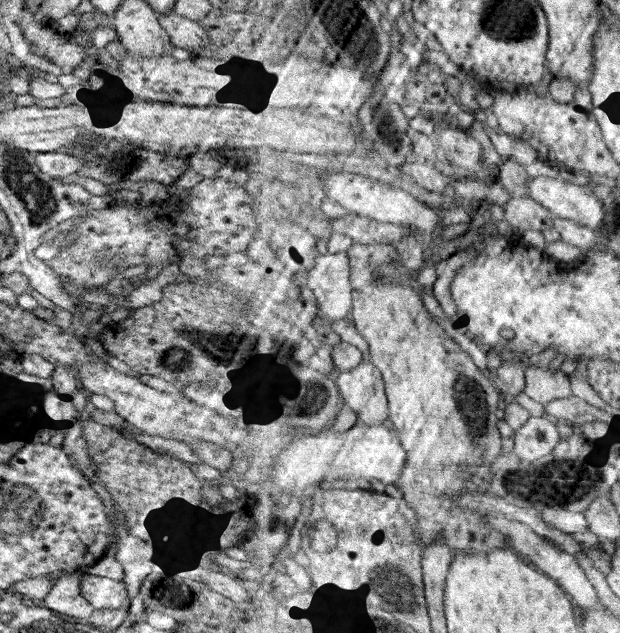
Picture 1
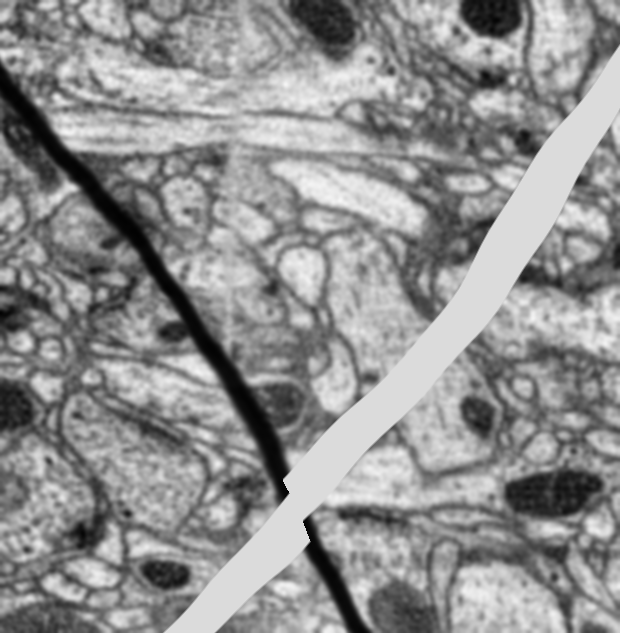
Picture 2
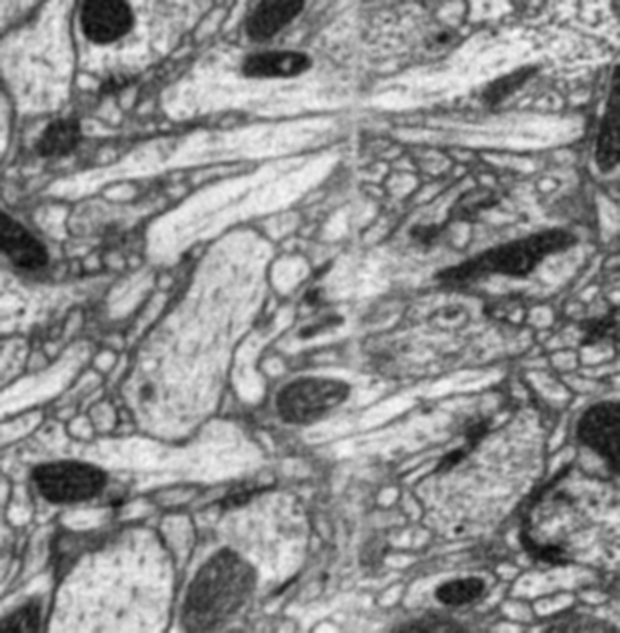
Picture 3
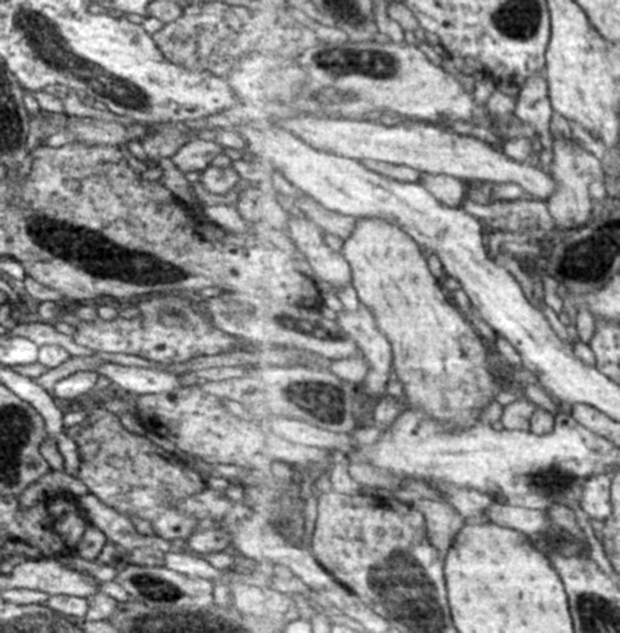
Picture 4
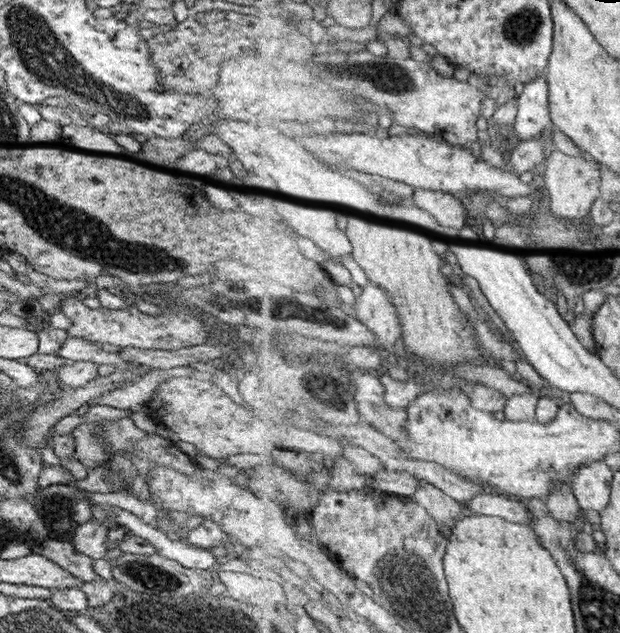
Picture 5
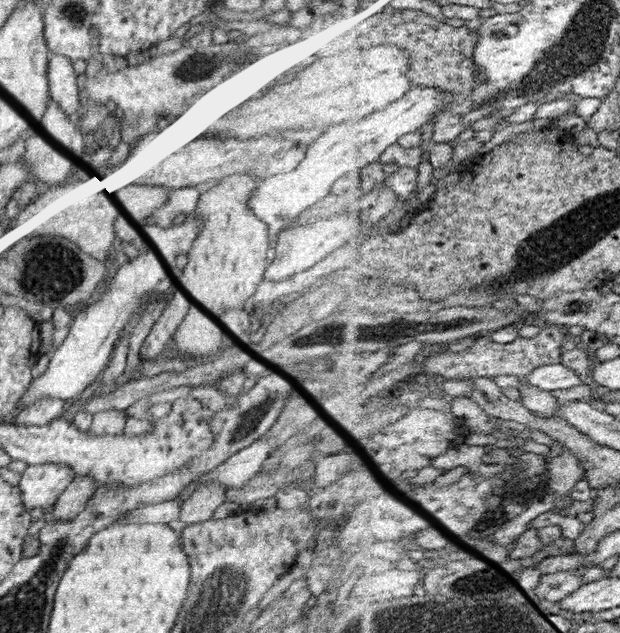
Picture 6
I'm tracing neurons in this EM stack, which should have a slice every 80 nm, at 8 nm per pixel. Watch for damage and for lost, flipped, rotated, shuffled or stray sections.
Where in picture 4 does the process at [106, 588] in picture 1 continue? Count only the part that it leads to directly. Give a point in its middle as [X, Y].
[47, 576]

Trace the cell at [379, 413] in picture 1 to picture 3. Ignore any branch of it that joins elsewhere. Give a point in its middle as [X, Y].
[250, 388]

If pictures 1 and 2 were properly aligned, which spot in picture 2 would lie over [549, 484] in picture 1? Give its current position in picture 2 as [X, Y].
[549, 495]

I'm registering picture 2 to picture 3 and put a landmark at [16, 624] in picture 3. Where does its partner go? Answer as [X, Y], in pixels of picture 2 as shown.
[597, 631]

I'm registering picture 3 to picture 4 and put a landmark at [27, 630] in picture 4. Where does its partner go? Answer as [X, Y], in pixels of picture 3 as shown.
[592, 630]

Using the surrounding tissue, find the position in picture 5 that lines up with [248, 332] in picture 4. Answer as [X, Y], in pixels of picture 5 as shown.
[249, 321]

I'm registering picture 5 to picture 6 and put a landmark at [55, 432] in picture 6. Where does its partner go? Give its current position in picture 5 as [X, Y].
[578, 419]

